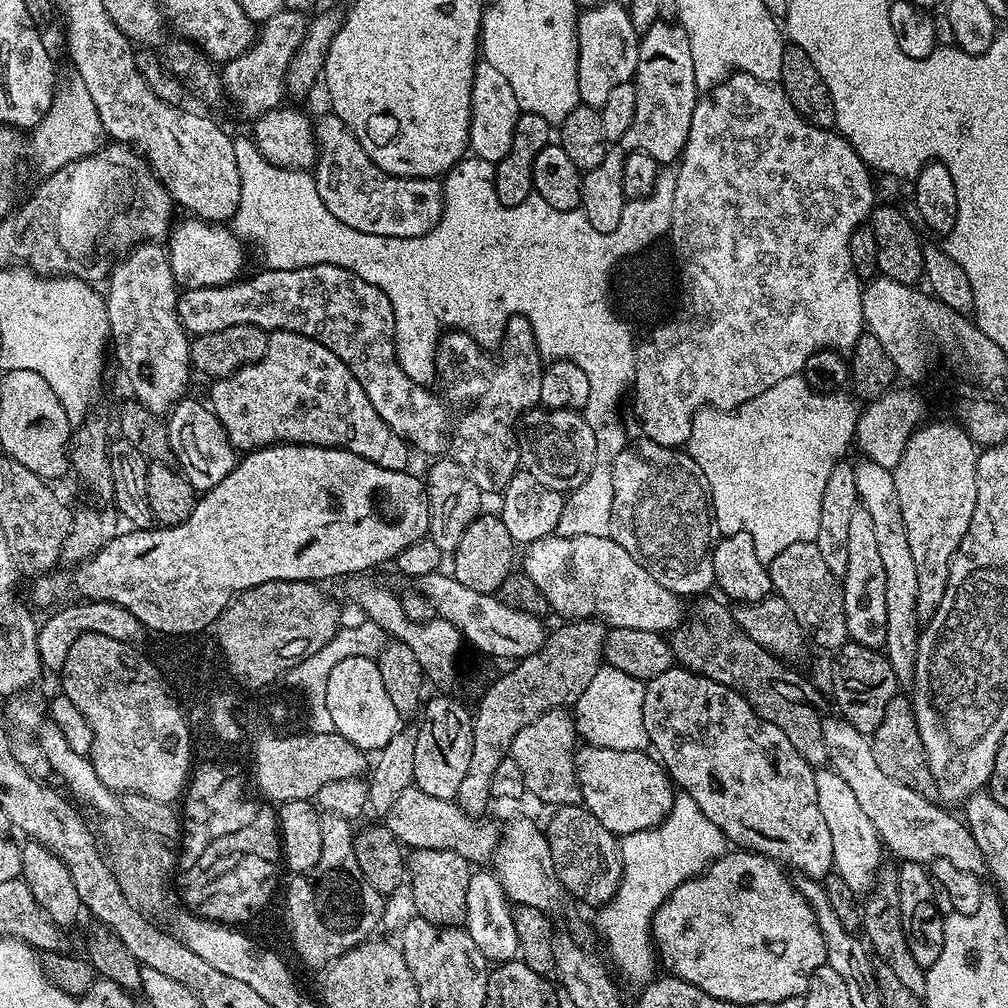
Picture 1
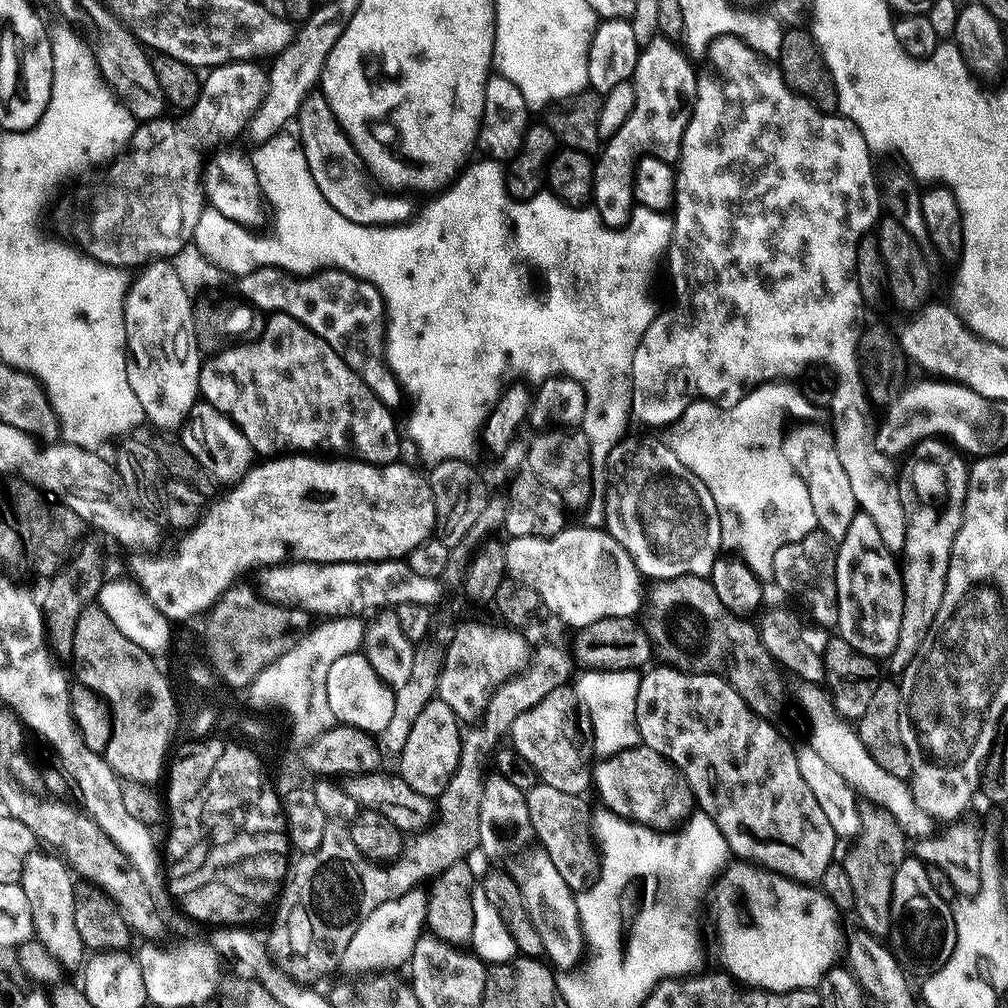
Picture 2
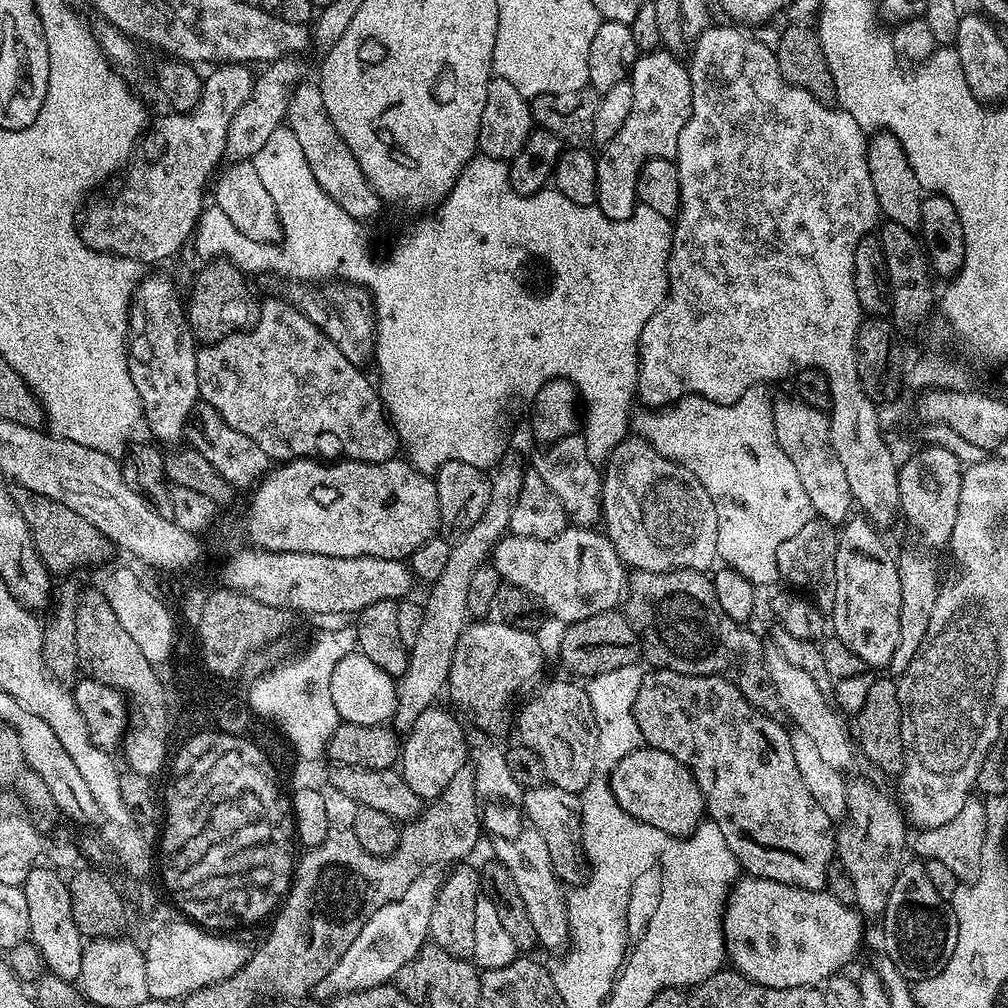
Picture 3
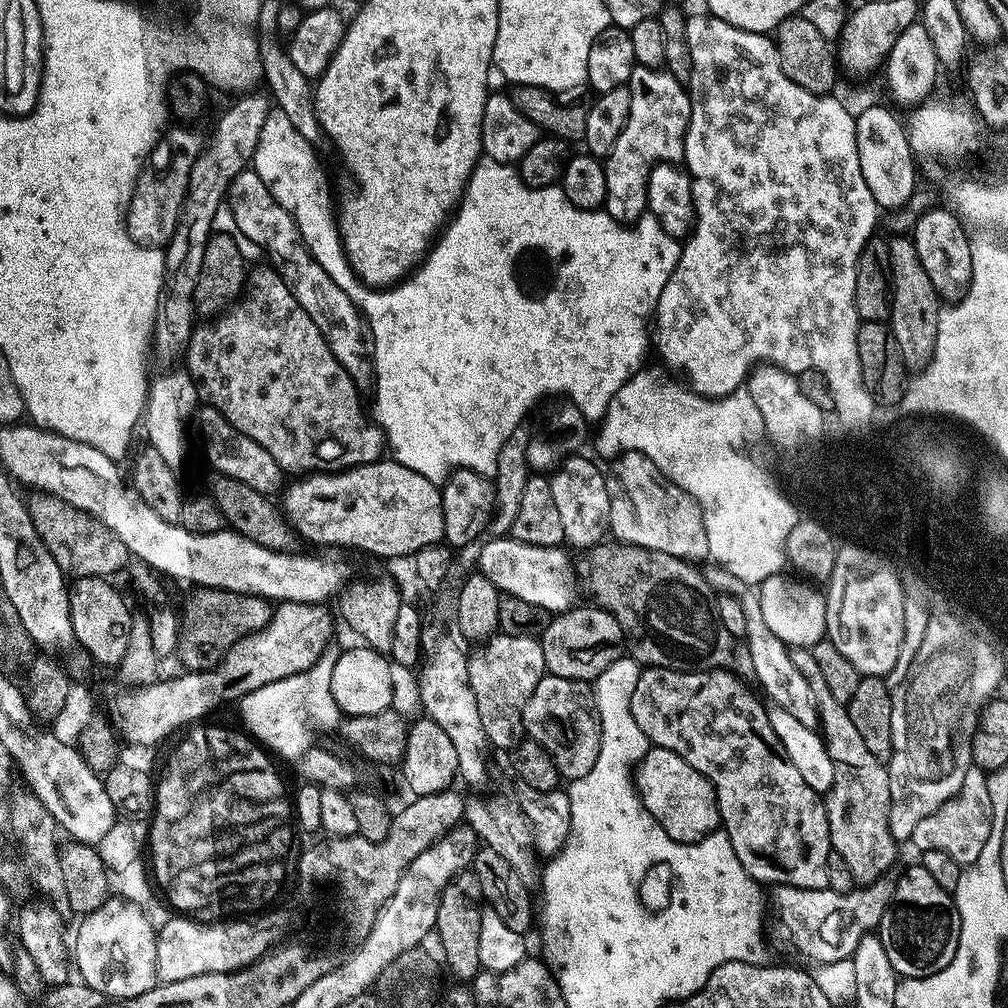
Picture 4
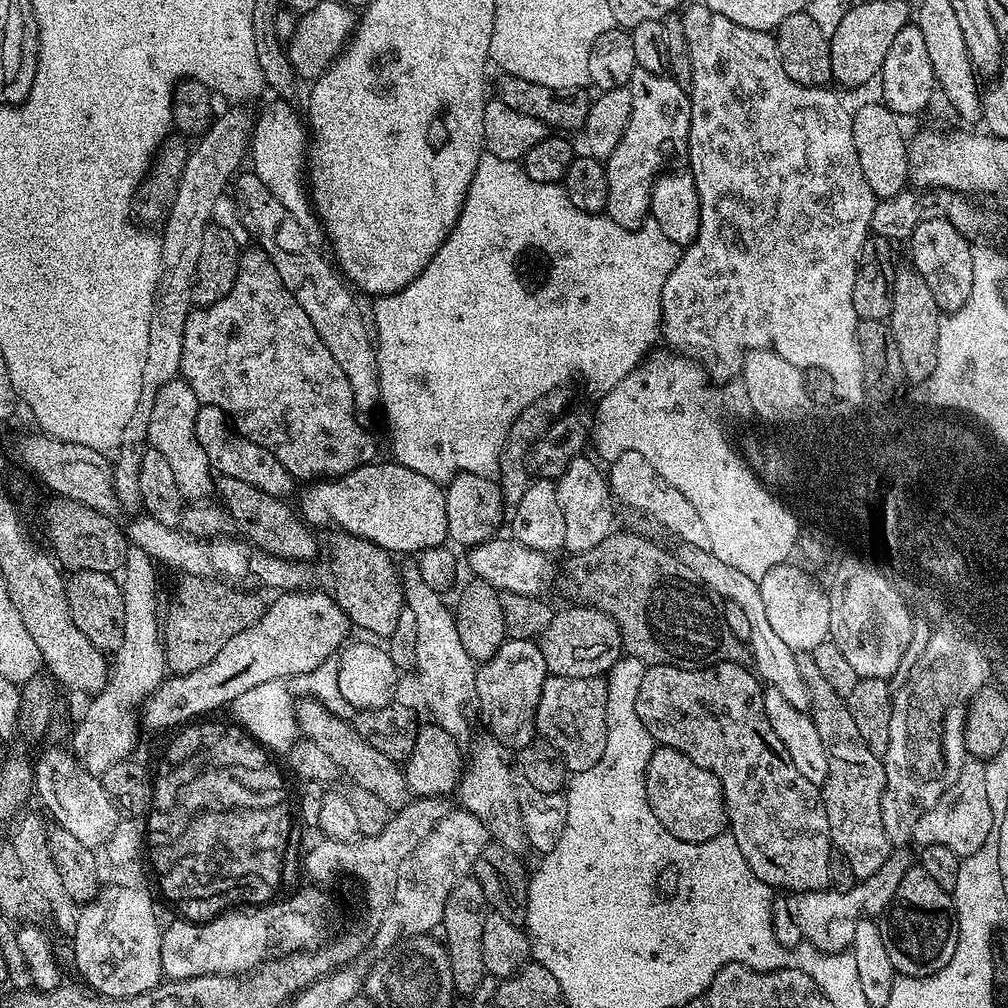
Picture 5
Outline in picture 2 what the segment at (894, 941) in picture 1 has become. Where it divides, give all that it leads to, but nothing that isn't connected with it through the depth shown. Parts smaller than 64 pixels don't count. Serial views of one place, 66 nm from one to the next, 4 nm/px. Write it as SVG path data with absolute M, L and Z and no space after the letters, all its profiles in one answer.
M868 806L865 807L860 814L860 835L855 837L854 840L854 844L856 844L856 846L853 848L852 853L850 853L846 858L843 857L842 860L846 874L850 874L850 883L854 886L854 916L857 916L857 918L860 919L860 923L858 924L861 929L864 929L869 932L870 935L877 938L887 937L892 931L892 895L894 894L894 874L898 874L898 866L902 866L902 862L904 861L904 857L906 855L904 843L906 843L904 832L901 831L900 827L897 826L894 821L892 821L891 816L889 816L887 812L881 812L880 809L875 806Z

